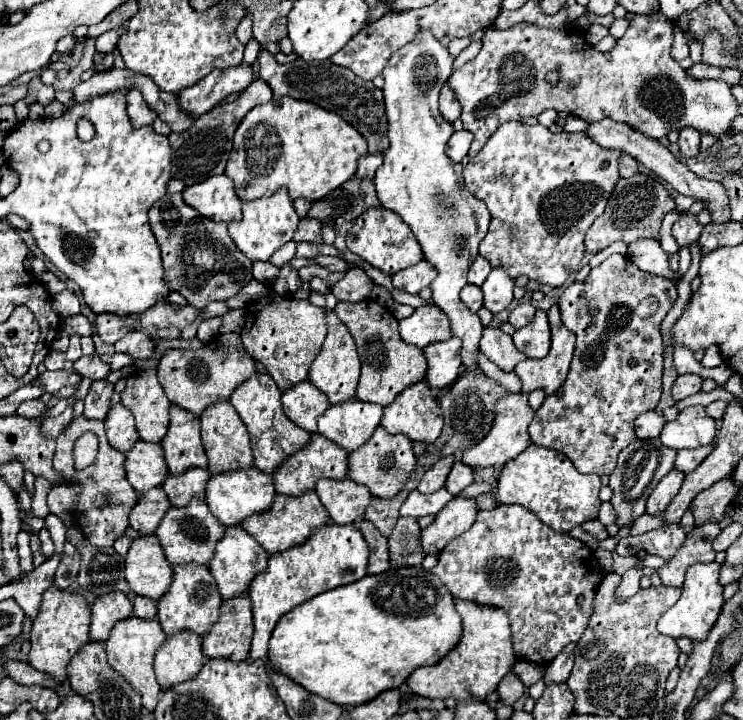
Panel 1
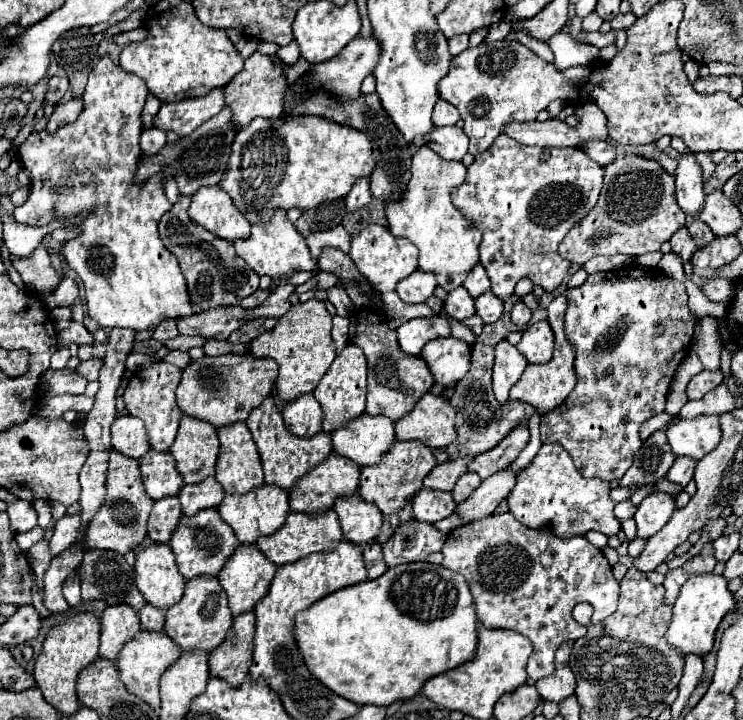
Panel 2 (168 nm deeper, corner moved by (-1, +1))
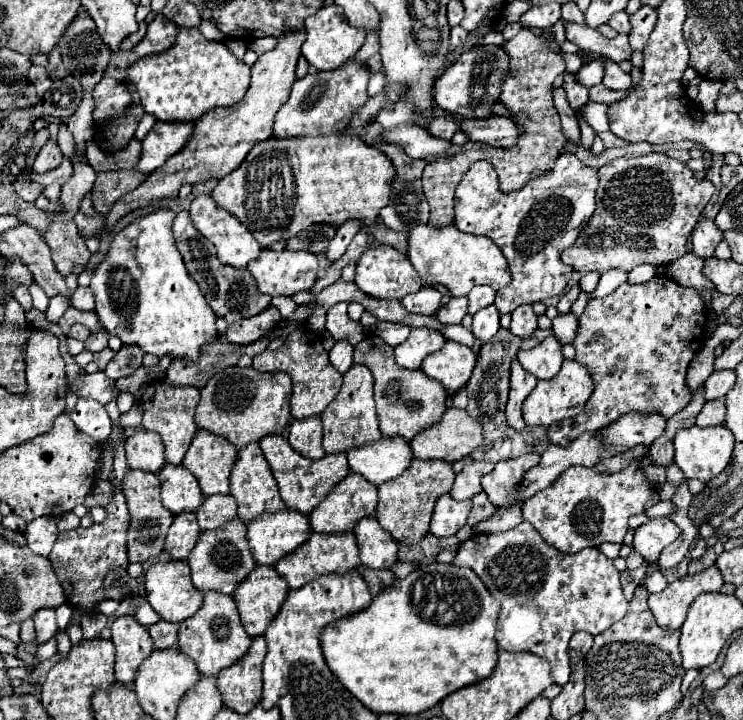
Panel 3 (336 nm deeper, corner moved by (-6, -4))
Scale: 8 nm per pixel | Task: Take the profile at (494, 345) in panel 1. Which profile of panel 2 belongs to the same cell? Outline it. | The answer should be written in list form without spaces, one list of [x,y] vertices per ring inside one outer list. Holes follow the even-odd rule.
[[[501,340],[495,346],[495,366],[493,366],[493,392],[495,398],[503,404],[509,402],[509,390],[511,386],[521,378],[523,370],[527,366],[527,360],[519,354],[515,346],[511,346],[507,340]]]

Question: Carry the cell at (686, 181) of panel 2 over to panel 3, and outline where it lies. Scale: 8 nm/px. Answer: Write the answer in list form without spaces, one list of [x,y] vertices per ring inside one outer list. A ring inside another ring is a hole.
[[[700,215],[696,227],[692,229],[692,251],[702,259],[708,259],[712,257],[720,241],[722,241],[722,231],[716,227],[714,219]]]

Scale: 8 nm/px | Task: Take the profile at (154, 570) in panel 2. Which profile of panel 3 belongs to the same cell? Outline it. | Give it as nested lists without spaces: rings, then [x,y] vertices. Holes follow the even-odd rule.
[[[166,561],[166,563],[154,563],[146,573],[146,599],[150,601],[152,609],[164,619],[172,623],[180,623],[188,617],[192,617],[202,603],[202,591],[192,587],[190,571],[186,561]]]

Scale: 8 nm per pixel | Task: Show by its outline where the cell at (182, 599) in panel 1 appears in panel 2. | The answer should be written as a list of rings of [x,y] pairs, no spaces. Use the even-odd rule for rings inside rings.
[[[199,576],[199,578],[191,578],[185,584],[185,594],[183,598],[171,606],[167,610],[165,616],[165,632],[169,638],[173,638],[181,650],[203,650],[203,652],[211,652],[217,646],[221,646],[223,638],[227,636],[227,630],[231,628],[233,622],[233,614],[231,608],[227,604],[227,594],[221,588],[217,578],[211,576]]]

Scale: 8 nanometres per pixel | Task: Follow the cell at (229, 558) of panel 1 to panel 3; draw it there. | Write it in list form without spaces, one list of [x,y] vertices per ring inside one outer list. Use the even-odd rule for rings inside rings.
[[[256,565],[256,569],[236,585],[234,601],[240,611],[242,625],[250,637],[264,635],[268,623],[280,611],[288,593],[288,583],[274,567]]]

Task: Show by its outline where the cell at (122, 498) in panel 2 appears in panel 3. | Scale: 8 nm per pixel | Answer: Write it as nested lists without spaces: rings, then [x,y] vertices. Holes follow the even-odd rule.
[[[128,469],[128,473],[122,479],[122,491],[126,495],[128,511],[130,511],[130,525],[126,531],[126,549],[128,549],[128,561],[130,563],[144,563],[146,559],[156,557],[164,547],[164,535],[172,523],[174,513],[162,507],[160,503],[160,481],[154,473],[148,471],[134,471]]]

